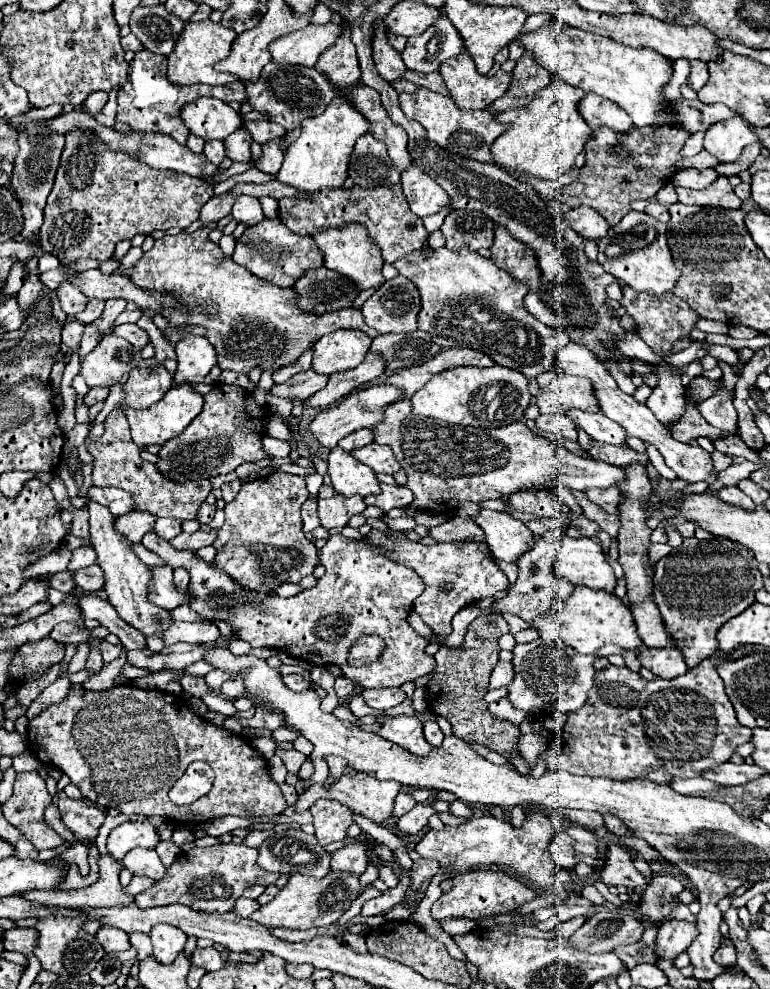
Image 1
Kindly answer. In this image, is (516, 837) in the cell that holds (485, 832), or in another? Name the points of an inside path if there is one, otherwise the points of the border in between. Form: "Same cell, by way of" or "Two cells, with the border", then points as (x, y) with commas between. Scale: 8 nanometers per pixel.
Same cell, by way of (501, 832)

